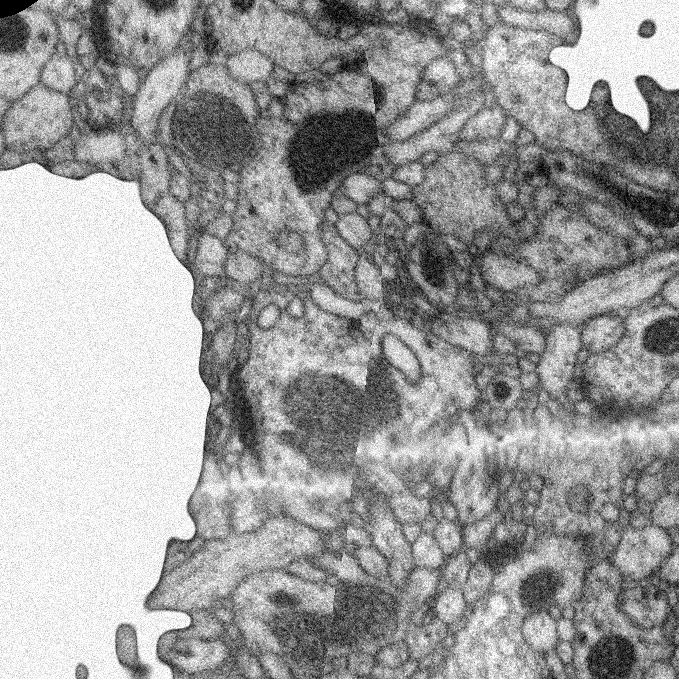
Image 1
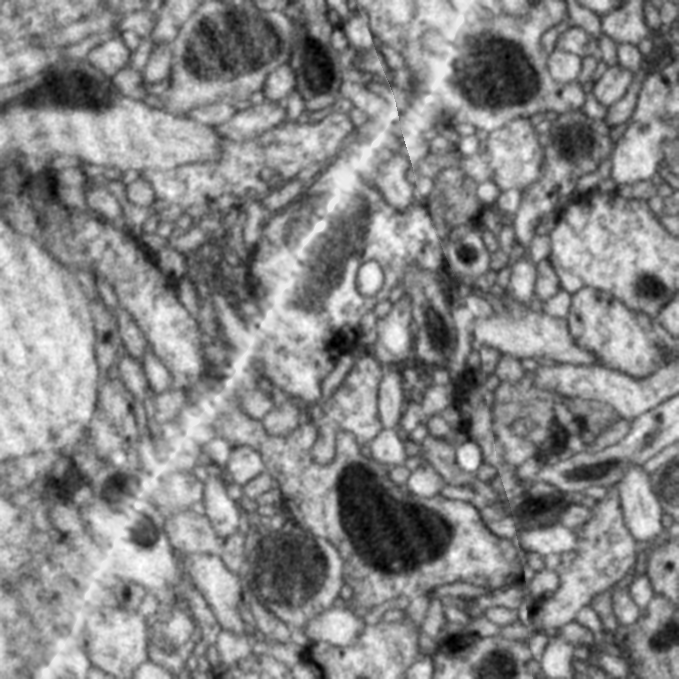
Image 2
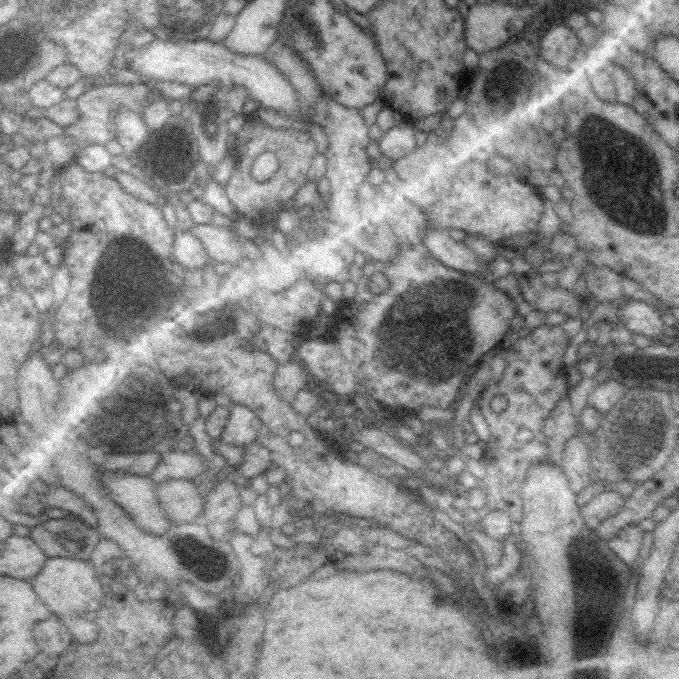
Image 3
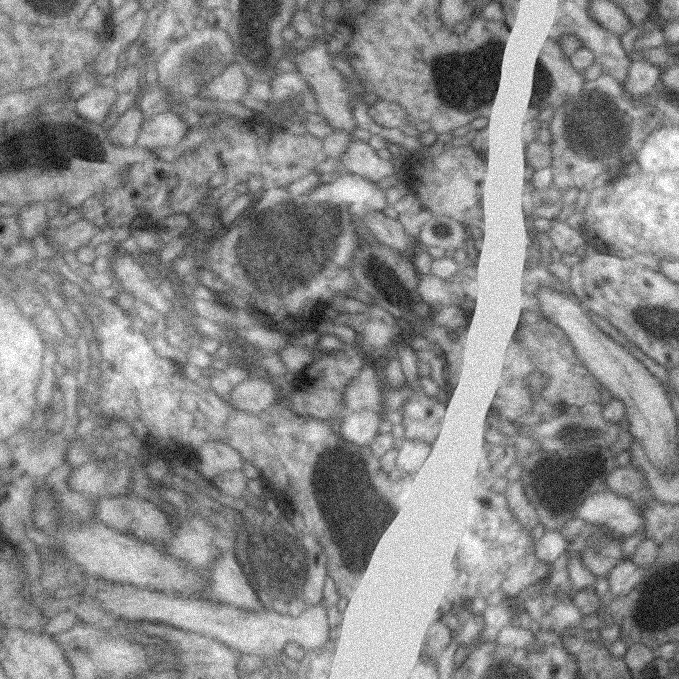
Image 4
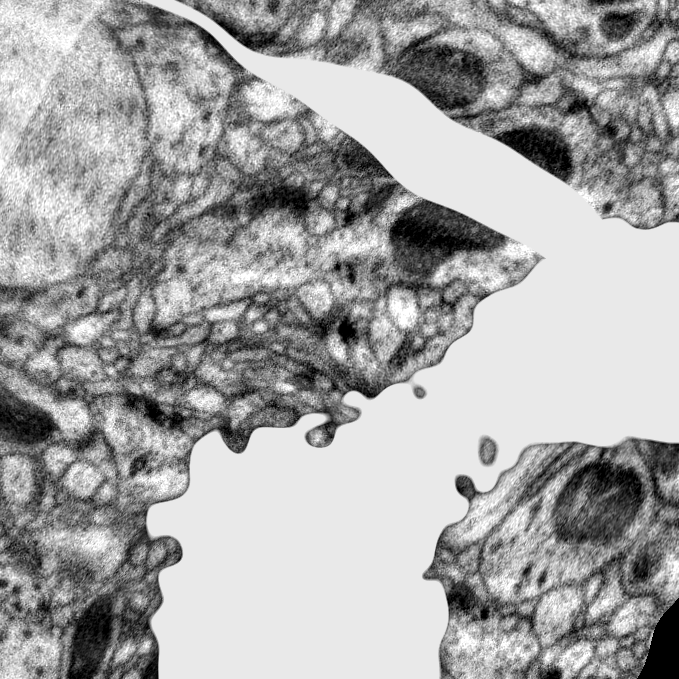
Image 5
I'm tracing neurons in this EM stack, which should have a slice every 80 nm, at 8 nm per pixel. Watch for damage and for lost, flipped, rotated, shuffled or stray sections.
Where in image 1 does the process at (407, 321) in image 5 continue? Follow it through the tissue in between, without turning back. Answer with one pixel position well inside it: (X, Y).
(353, 228)

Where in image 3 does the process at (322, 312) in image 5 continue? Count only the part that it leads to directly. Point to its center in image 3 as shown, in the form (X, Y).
(289, 378)

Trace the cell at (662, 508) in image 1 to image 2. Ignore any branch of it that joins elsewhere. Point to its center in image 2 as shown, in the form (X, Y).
(611, 86)

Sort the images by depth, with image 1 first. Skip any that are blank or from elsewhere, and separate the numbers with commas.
1, 2, 3, 4, 5

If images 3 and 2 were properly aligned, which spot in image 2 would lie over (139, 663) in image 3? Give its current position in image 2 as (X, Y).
(41, 570)

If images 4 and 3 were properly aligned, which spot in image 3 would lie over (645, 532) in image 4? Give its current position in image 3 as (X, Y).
(90, 77)

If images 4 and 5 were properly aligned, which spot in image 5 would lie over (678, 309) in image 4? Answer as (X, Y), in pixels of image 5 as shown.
(580, 537)

